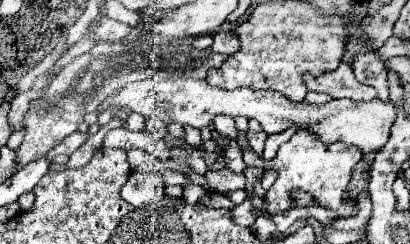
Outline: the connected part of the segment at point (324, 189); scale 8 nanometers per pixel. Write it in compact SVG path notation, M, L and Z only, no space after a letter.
M298 131L294 133L294 137L286 143L280 145L278 155L272 161L260 161L254 155L252 157L244 157L244 161L256 163L256 167L264 167L264 169L276 169L278 171L278 179L274 181L274 185L270 187L270 191L266 193L266 205L270 215L276 215L278 211L286 211L292 205L290 199L290 191L292 189L304 189L308 193L314 195L314 199L322 205L328 207L332 211L336 211L340 217L350 217L352 209L356 207L356 203L352 201L344 201L342 193L346 191L348 183L350 183L350 175L352 169L356 167L356 163L362 159L362 153L346 143L332 143L326 145L320 139L316 139L312 133L308 131Z

